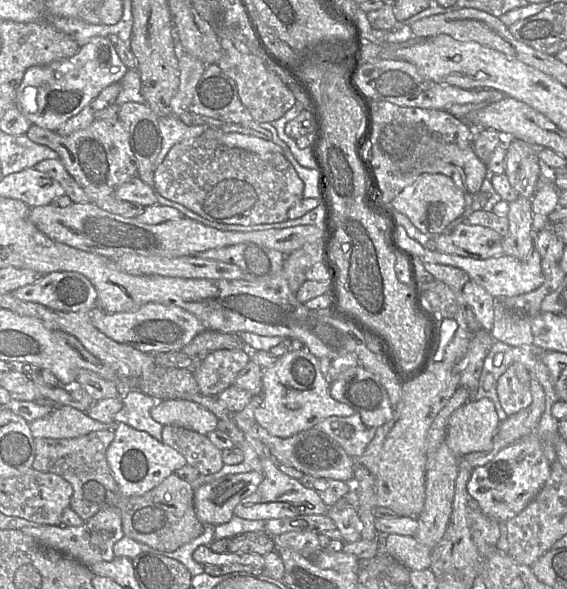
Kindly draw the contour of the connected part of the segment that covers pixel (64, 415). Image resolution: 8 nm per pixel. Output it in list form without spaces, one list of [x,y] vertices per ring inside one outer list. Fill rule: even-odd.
[[[55,406],[46,416],[30,422],[29,428],[34,438],[70,439],[113,429],[113,425],[96,421],[70,406]]]

